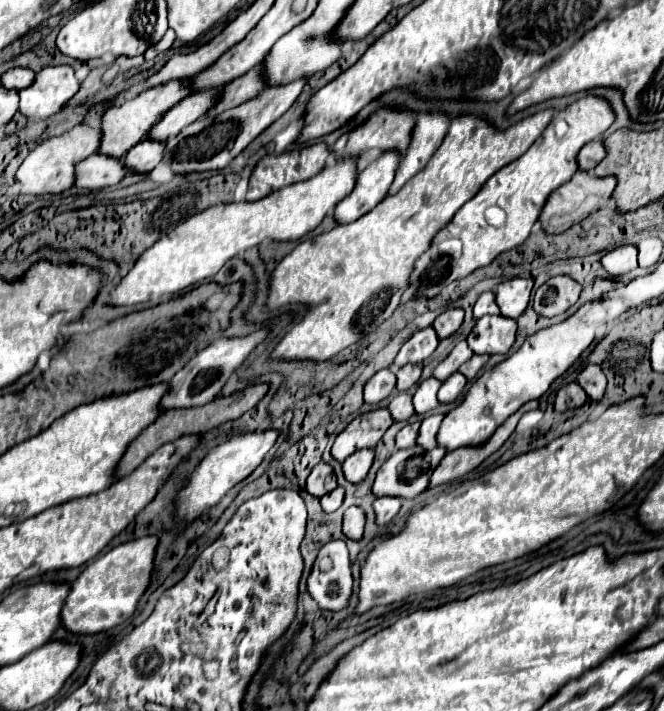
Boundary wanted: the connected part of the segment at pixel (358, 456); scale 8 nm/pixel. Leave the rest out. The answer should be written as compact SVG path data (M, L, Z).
M358 450L348 456L342 464L344 476L348 482L362 482L374 462L374 450Z

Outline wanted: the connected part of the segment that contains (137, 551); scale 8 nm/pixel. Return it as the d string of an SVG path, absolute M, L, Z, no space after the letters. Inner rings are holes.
M146 536L140 540L124 542L92 560L70 586L70 594L60 614L62 628L74 636L92 636L128 620L134 614L140 596L148 588L156 544L156 536Z

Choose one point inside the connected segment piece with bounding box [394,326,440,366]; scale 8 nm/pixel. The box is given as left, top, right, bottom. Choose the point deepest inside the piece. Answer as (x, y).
(424, 342)

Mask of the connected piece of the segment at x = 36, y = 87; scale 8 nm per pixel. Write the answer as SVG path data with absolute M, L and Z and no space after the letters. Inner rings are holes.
M46 66L36 74L30 88L20 92L20 112L26 118L50 118L78 92L80 82L72 66Z

